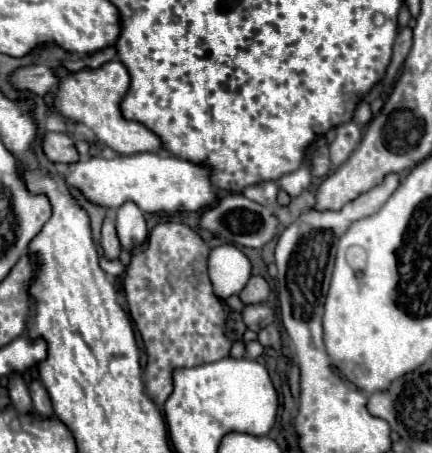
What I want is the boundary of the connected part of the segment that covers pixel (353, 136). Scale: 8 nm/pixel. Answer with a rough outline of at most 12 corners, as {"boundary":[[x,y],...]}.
{"boundary":[[353,121],[337,127],[329,145],[335,169],[349,159],[361,141]]}

